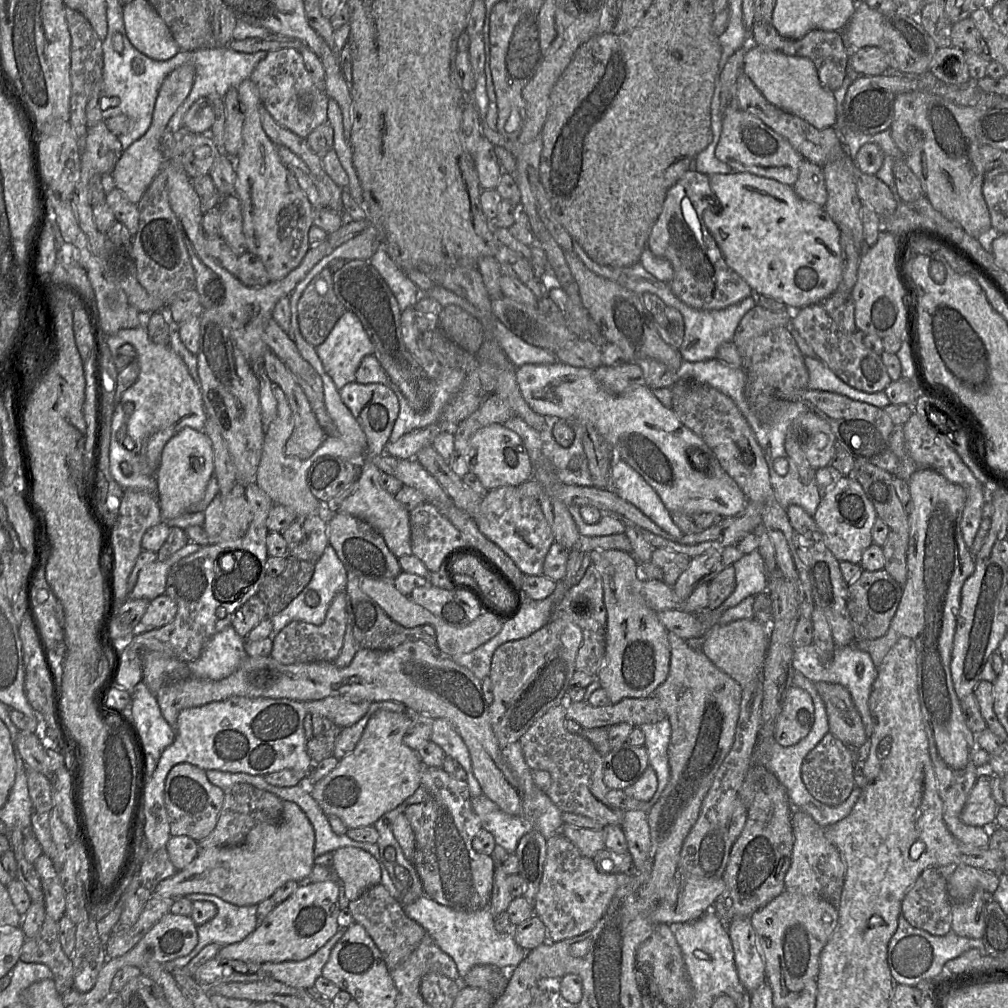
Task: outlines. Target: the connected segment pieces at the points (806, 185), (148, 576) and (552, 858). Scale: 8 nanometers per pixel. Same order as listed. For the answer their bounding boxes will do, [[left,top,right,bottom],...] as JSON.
[[793,159,827,207],[128,559,173,601],[534,831,632,942]]

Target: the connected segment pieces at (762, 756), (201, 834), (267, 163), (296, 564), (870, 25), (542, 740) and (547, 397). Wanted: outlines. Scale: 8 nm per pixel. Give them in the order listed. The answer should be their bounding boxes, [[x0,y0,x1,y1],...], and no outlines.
[[752,671,861,827],[164,763,224,842],[234,78,313,282],[257,556,315,618],[842,1,884,50],[519,703,625,826],[516,361,748,518]]

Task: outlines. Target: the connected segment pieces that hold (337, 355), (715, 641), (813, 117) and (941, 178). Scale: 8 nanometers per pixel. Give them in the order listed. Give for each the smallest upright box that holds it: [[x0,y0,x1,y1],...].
[[315,311,373,390],[700,618,771,686],[743,44,836,129],[890,91,992,238]]

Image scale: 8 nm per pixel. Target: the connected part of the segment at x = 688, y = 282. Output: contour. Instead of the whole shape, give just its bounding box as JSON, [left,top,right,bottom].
[647,171,752,310]

